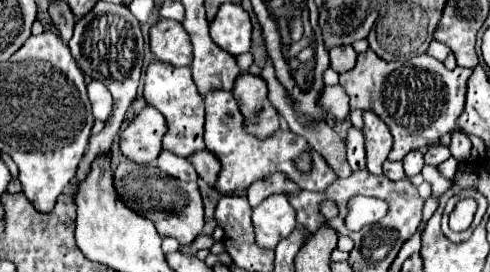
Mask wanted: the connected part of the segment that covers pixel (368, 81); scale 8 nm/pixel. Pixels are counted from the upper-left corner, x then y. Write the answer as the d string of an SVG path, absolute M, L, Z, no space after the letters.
M372 49L358 55L352 71L340 75L340 85L350 95L350 109L374 111L392 131L394 145L388 155L390 161L402 161L412 149L422 149L438 143L438 139L456 127L456 119L464 111L466 81L470 69L446 69L444 63L424 55L408 61L386 63Z

